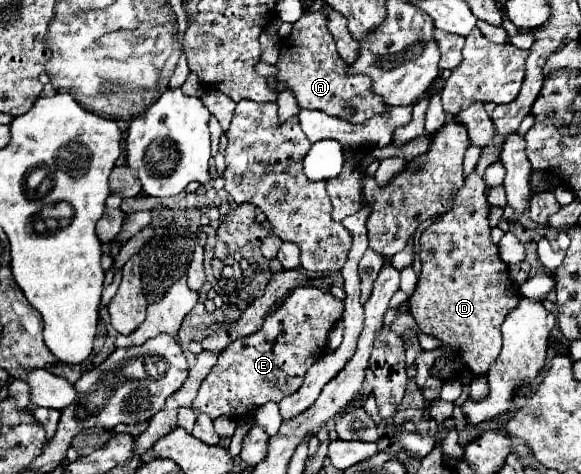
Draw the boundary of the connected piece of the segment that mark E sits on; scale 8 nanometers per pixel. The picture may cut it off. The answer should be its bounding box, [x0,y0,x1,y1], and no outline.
[194,286,344,420]

